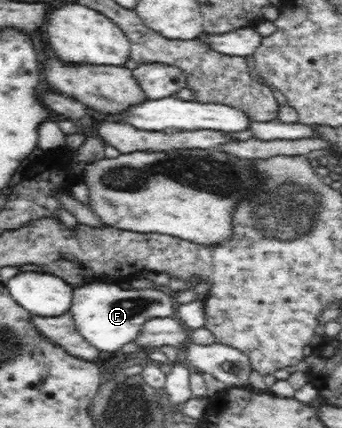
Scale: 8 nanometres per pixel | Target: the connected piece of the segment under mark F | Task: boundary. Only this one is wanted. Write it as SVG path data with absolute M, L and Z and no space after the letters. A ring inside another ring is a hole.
M91 283L87 287L81 287L75 290L72 295L72 304L69 309L74 325L78 333L91 346L95 346L99 351L117 351L121 345L135 341L137 336L141 333L144 323L154 317L172 317L175 316L178 303L175 298L165 291L159 289L120 289L115 284L107 283Z

